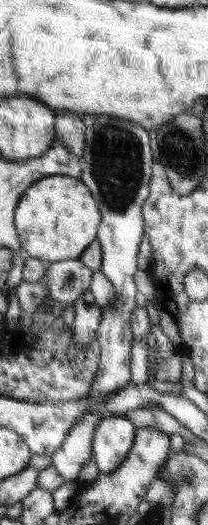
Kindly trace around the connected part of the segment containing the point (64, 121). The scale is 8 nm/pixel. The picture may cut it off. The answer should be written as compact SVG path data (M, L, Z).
M67 109L57 112L56 115L57 140L65 142L66 147L82 161L86 133L82 117Z

